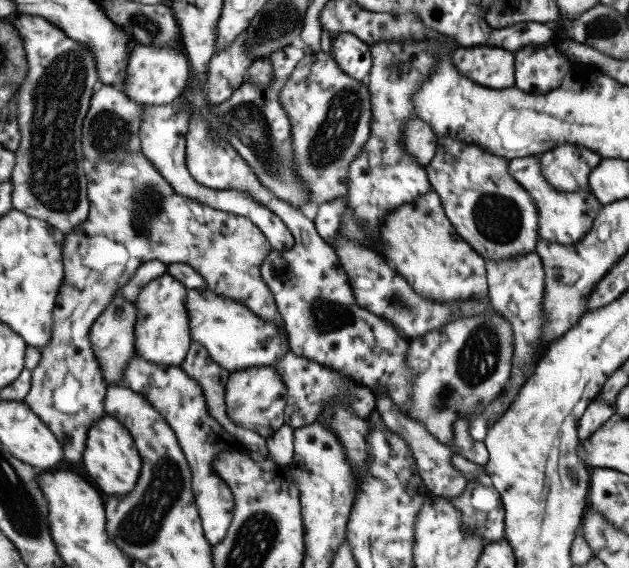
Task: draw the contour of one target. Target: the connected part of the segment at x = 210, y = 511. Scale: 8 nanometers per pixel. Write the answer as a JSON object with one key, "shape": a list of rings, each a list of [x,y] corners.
{"shape":[[[132,357],[120,381],[123,387],[135,394],[141,394],[169,425],[175,435],[187,465],[191,471],[191,491],[198,511],[205,541],[212,548],[222,541],[234,515],[234,501],[227,484],[215,474],[211,462],[221,451],[244,453],[243,446],[229,436],[215,419],[209,416],[201,388],[179,366],[151,363],[139,357]]]}

